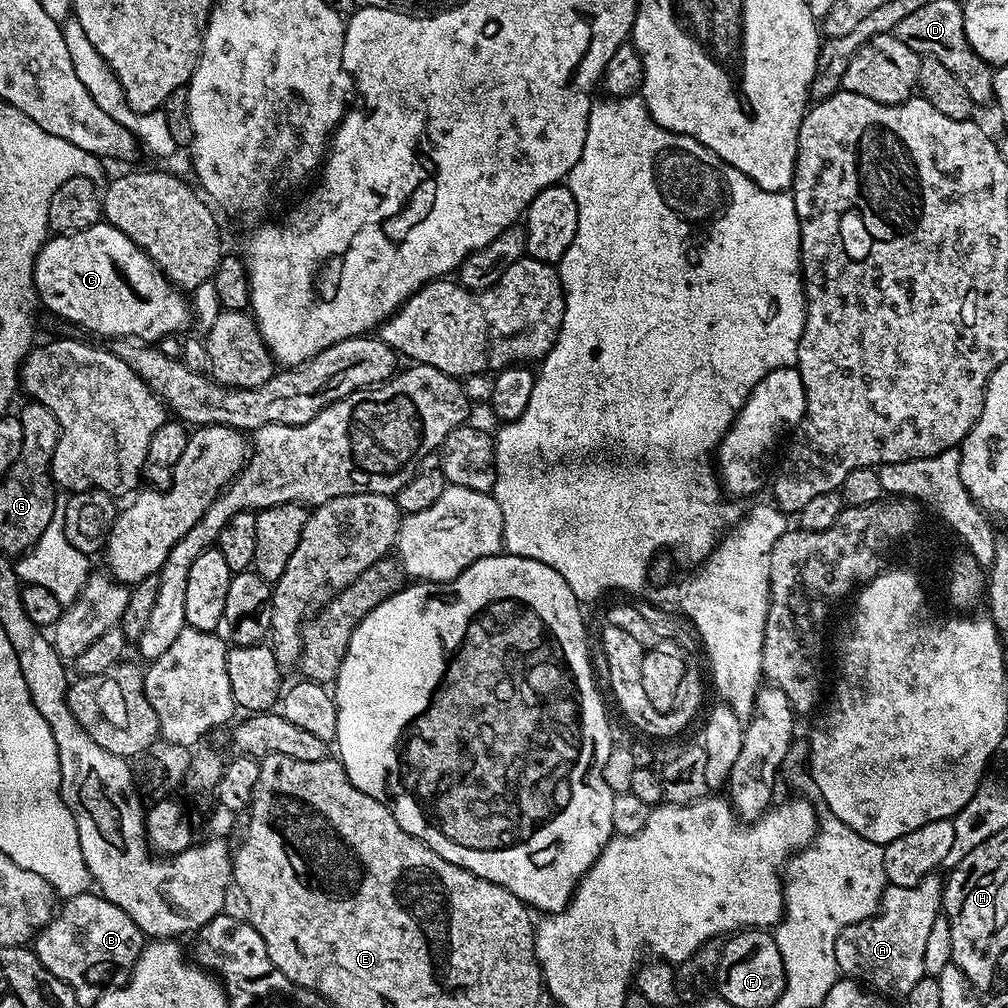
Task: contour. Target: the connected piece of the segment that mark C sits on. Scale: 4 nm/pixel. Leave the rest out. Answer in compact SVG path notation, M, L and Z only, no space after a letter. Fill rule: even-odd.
M107 222L45 240L36 255L32 283L36 285L39 303L43 307L45 304L54 315L96 336L112 336L113 341L131 338L137 342L160 342L156 340L182 331L193 319L185 293L169 284L167 276L139 246L122 234L122 230Z

